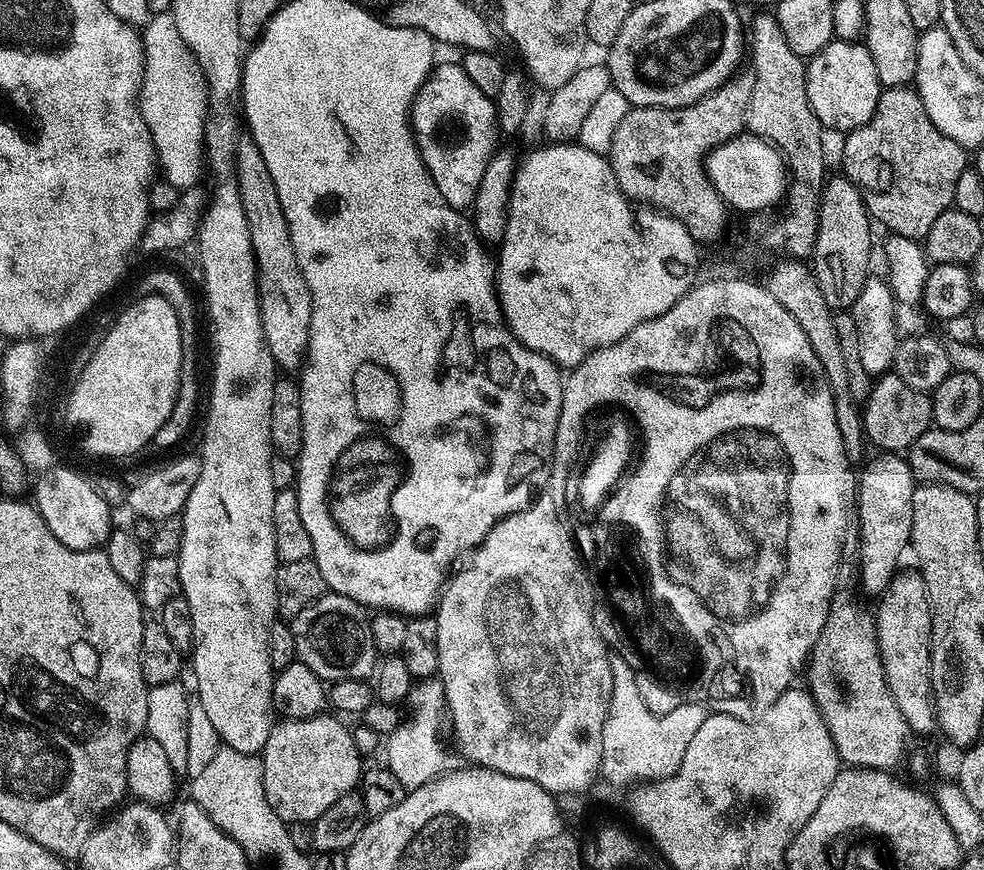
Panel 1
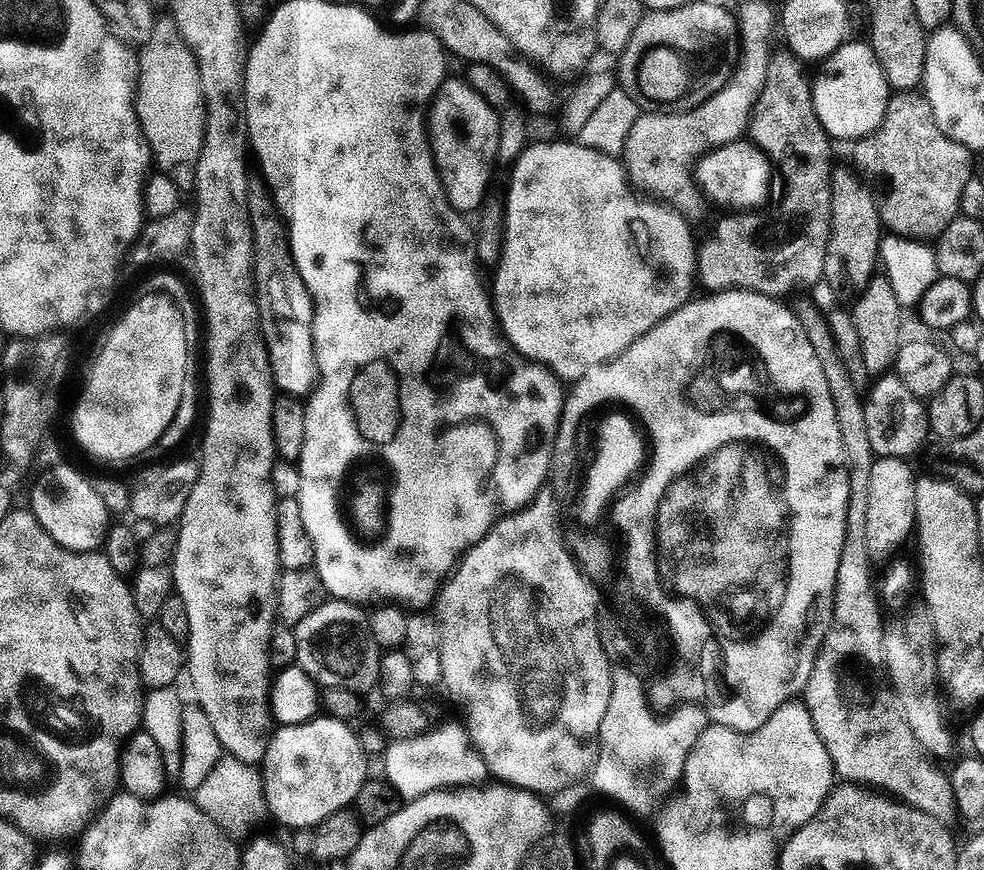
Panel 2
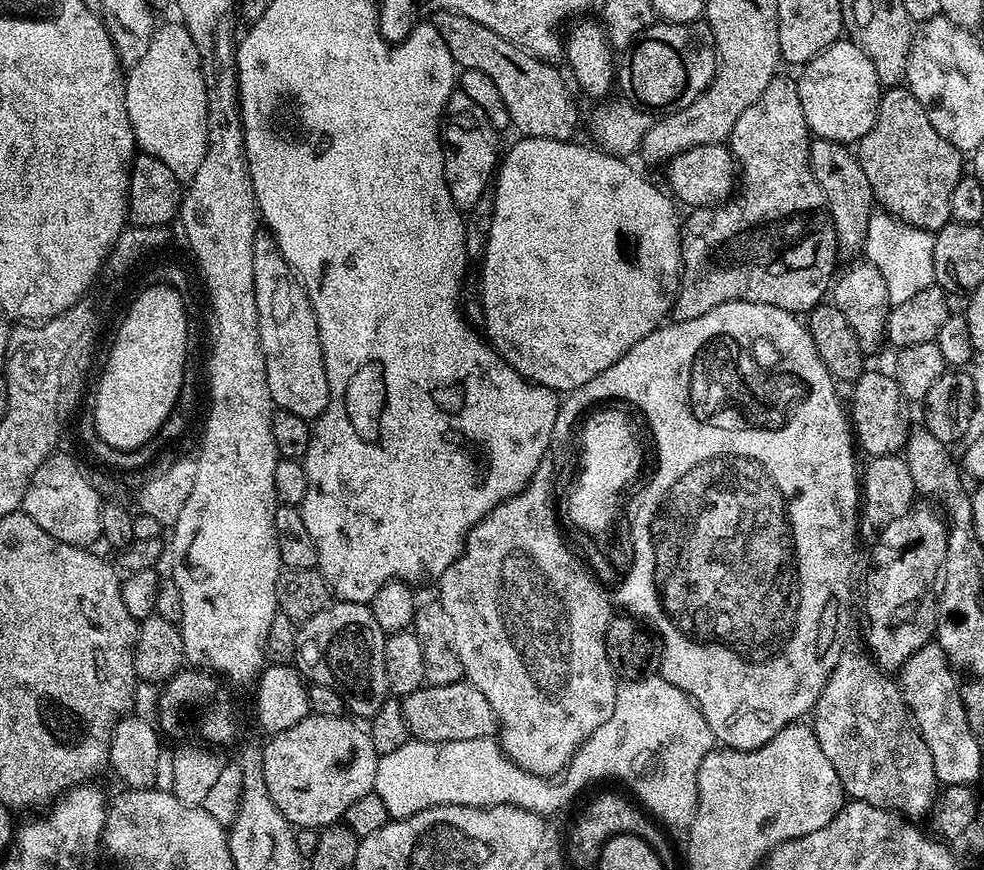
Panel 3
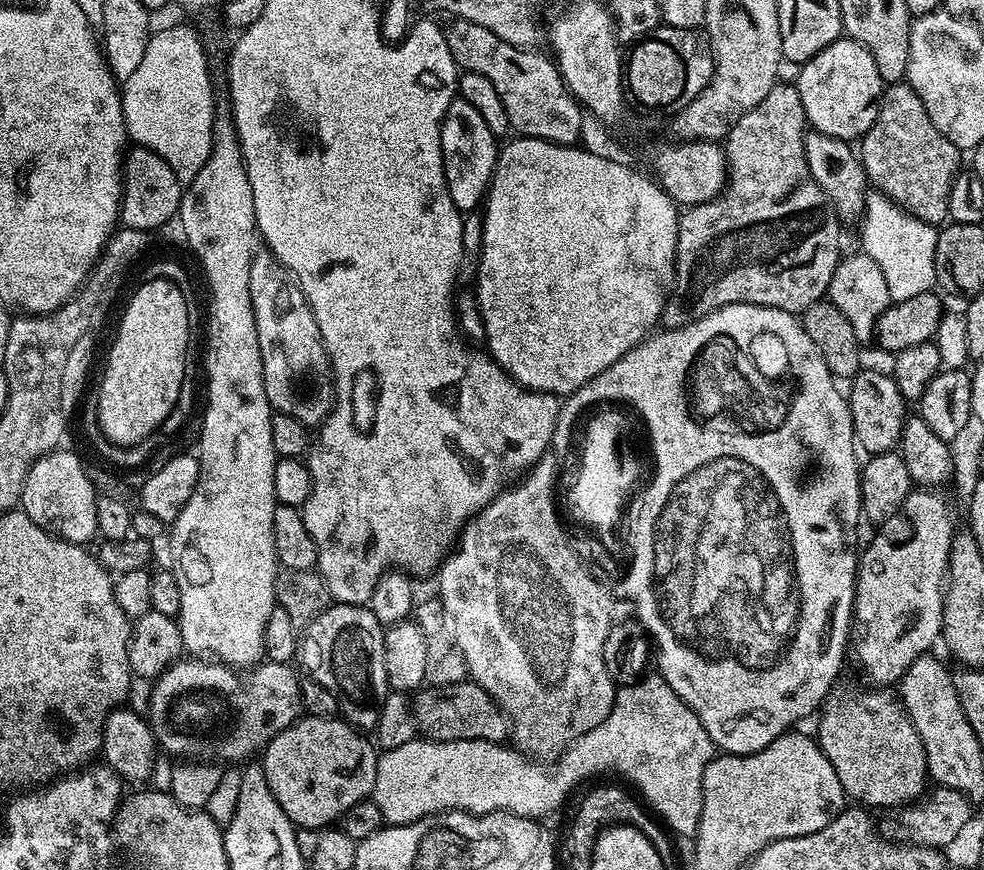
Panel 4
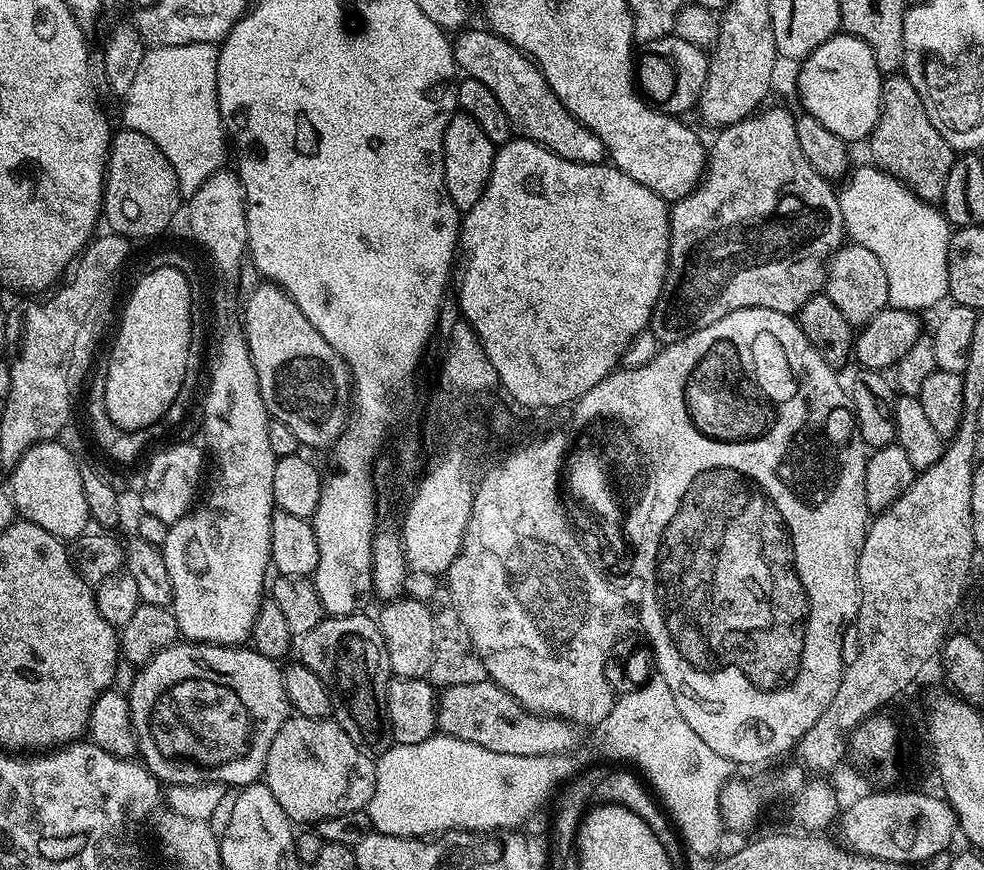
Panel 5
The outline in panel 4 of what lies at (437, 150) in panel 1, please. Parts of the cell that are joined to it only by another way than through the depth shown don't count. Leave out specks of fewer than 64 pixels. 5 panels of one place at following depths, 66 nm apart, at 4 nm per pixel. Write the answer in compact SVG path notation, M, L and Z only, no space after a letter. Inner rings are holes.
M455 99L444 115L442 130L442 158L444 159L444 173L450 190L450 198L454 198L454 206L461 213L468 214L471 208L479 209L485 199L488 185L492 182L492 172L496 169L498 155L498 138L482 122L482 114L470 106L470 102Z

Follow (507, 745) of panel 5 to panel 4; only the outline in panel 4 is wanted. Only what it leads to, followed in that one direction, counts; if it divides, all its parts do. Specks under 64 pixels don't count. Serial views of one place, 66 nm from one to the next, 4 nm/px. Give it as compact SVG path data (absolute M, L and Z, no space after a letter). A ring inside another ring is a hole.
M475 682L451 684L441 688L421 687L415 693L413 708L416 711L416 727L429 740L504 742L510 736L510 724L500 705L487 690Z

